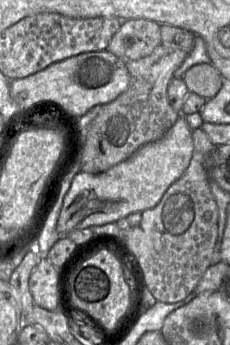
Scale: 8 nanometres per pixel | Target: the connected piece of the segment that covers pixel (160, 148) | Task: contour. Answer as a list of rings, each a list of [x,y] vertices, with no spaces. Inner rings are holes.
[[[180,114],[162,138],[143,145],[132,156],[107,171],[98,174],[80,171],[63,199],[56,224],[60,238],[67,237],[74,230],[115,223],[131,213],[155,207],[169,186],[189,166],[194,149],[192,131],[185,116]]]

